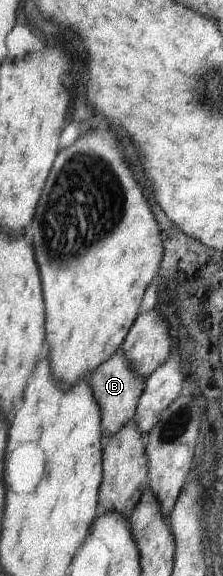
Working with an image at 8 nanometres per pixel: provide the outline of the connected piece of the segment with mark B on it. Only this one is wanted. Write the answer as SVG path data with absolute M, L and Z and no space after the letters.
M118 350L106 362L91 371L85 380L92 389L93 399L100 409L100 425L104 440L115 435L133 418L141 390L143 389L144 379L140 379L130 370L130 367L123 360L123 354Z

